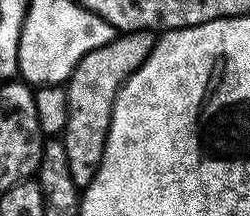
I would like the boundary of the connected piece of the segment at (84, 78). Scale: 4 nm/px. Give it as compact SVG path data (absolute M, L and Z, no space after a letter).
M151 31L116 36L105 47L89 51L89 55L85 55L81 63L77 63L71 78L65 83L69 95L69 123L67 130L61 135L61 140L69 155L69 175L73 175L73 183L80 187L93 183L101 167L119 88L139 70L141 63L145 63L156 40L156 34Z

